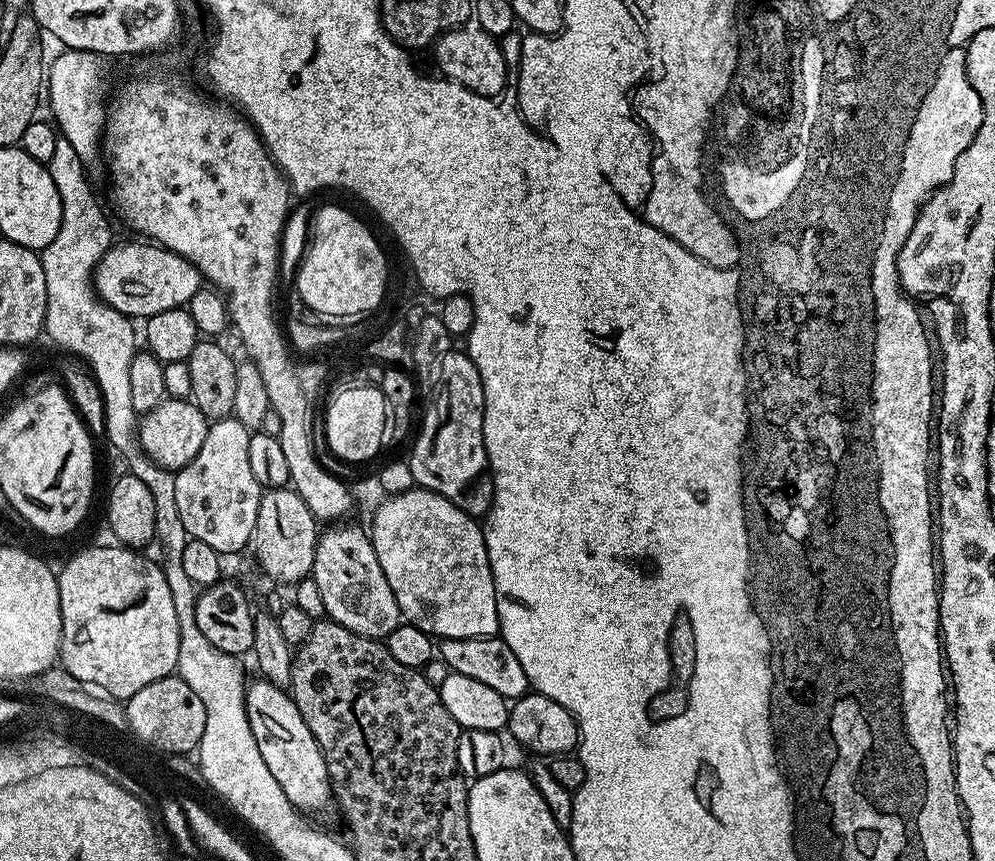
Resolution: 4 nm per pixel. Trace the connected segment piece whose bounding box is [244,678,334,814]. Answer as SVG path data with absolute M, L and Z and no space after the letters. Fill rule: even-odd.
M256 678L244 689L244 709L254 742L258 742L258 754L262 754L262 762L266 762L274 782L282 786L282 794L286 794L290 803L304 814L320 812L327 804L331 805L332 781L328 779L324 755L291 695L266 679Z

